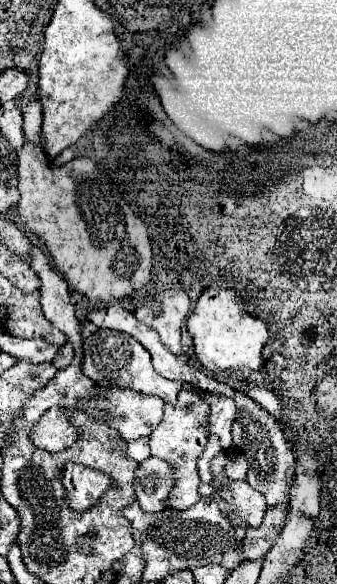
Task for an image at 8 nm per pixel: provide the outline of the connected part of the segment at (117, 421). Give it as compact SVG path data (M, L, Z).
M103 388L103 392L111 404L111 416L107 418L103 412L101 418L107 420L111 428L119 430L125 440L151 434L163 418L165 402L157 400L157 396L139 396L139 392L121 388Z

